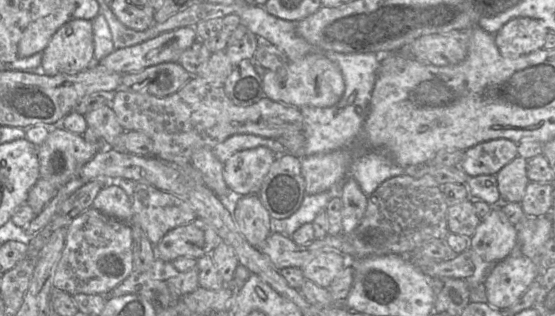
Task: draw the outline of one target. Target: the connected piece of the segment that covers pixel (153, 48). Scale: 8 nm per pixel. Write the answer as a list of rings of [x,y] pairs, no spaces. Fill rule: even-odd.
[[[183,27],[130,47],[115,49],[97,64],[120,74],[139,72],[161,63],[178,62],[181,54],[197,39],[195,27]]]

